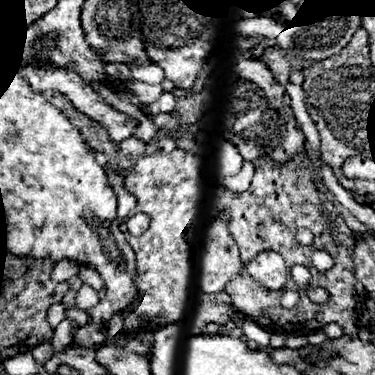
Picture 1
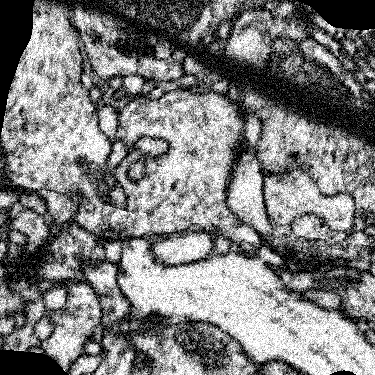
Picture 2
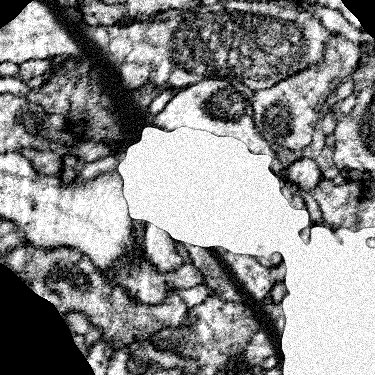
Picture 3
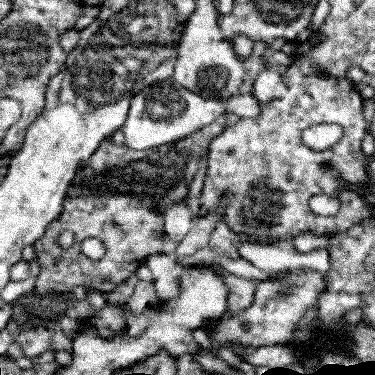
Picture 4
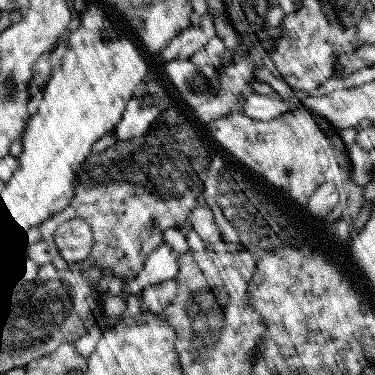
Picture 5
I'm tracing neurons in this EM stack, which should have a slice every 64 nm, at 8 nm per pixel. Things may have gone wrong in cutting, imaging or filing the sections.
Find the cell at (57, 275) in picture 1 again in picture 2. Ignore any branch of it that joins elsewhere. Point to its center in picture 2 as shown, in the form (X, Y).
(7, 196)

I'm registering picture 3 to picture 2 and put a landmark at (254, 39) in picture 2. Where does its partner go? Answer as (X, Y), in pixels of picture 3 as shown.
(326, 59)

